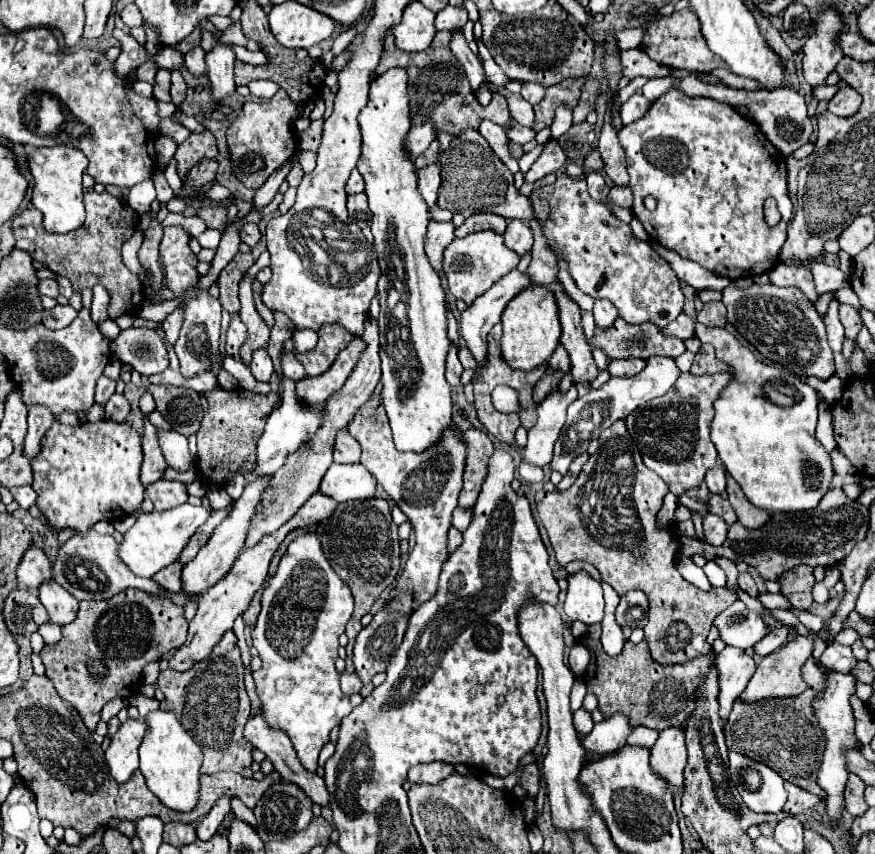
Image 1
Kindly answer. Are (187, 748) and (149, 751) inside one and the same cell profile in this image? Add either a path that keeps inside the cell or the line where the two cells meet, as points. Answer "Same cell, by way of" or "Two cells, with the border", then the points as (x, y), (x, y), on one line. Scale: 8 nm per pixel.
Same cell, by way of (188, 744)

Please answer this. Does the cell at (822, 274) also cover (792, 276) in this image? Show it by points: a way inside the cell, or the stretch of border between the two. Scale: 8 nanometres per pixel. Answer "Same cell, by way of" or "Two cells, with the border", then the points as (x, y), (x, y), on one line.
Two cells, with the border (782, 261), (785, 265), (804, 267), (809, 269), (811, 275), (813, 276), (813, 281), (818, 296)

